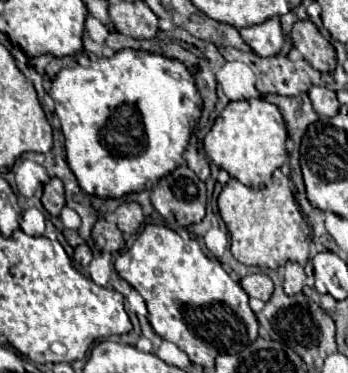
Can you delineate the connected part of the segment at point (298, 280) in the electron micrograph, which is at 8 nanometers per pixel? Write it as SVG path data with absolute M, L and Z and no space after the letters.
M289 262L285 266L285 294L293 296L301 292L305 286L305 272L297 262Z

